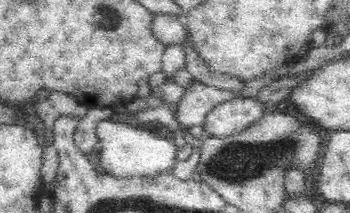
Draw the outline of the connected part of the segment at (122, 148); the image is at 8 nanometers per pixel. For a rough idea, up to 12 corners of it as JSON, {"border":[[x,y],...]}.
{"border":[[117,116],[96,128],[101,173],[154,179],[177,162],[173,136]]}

